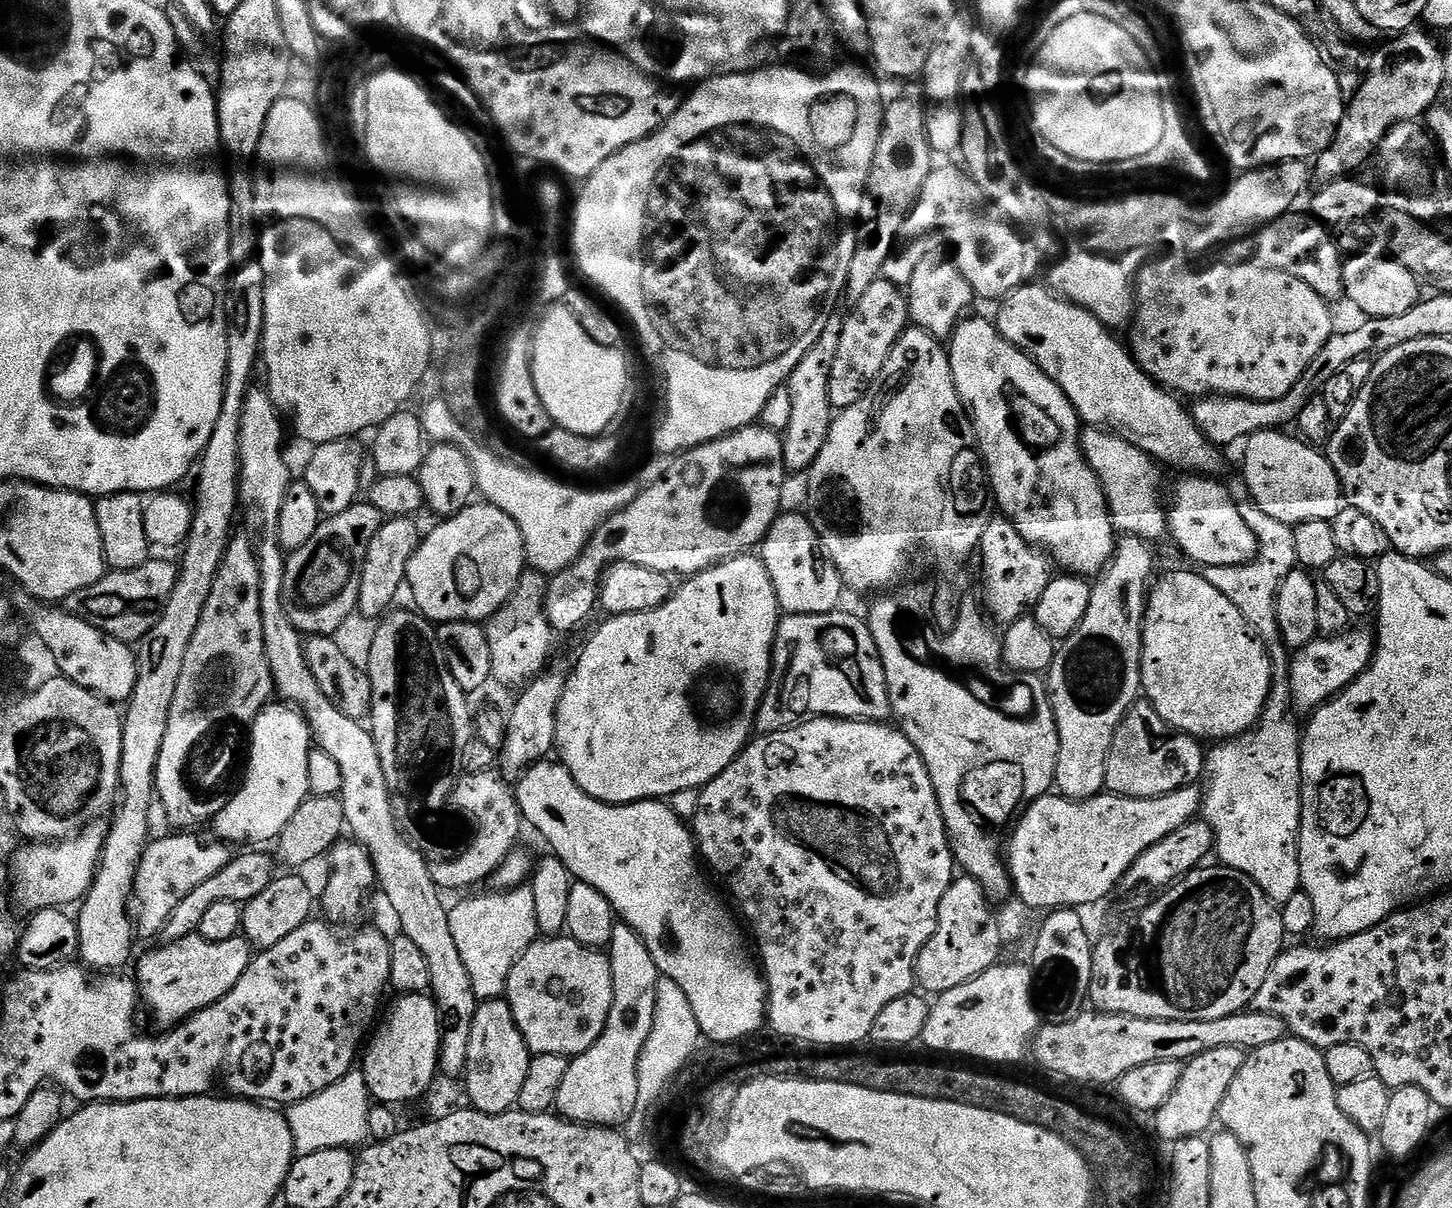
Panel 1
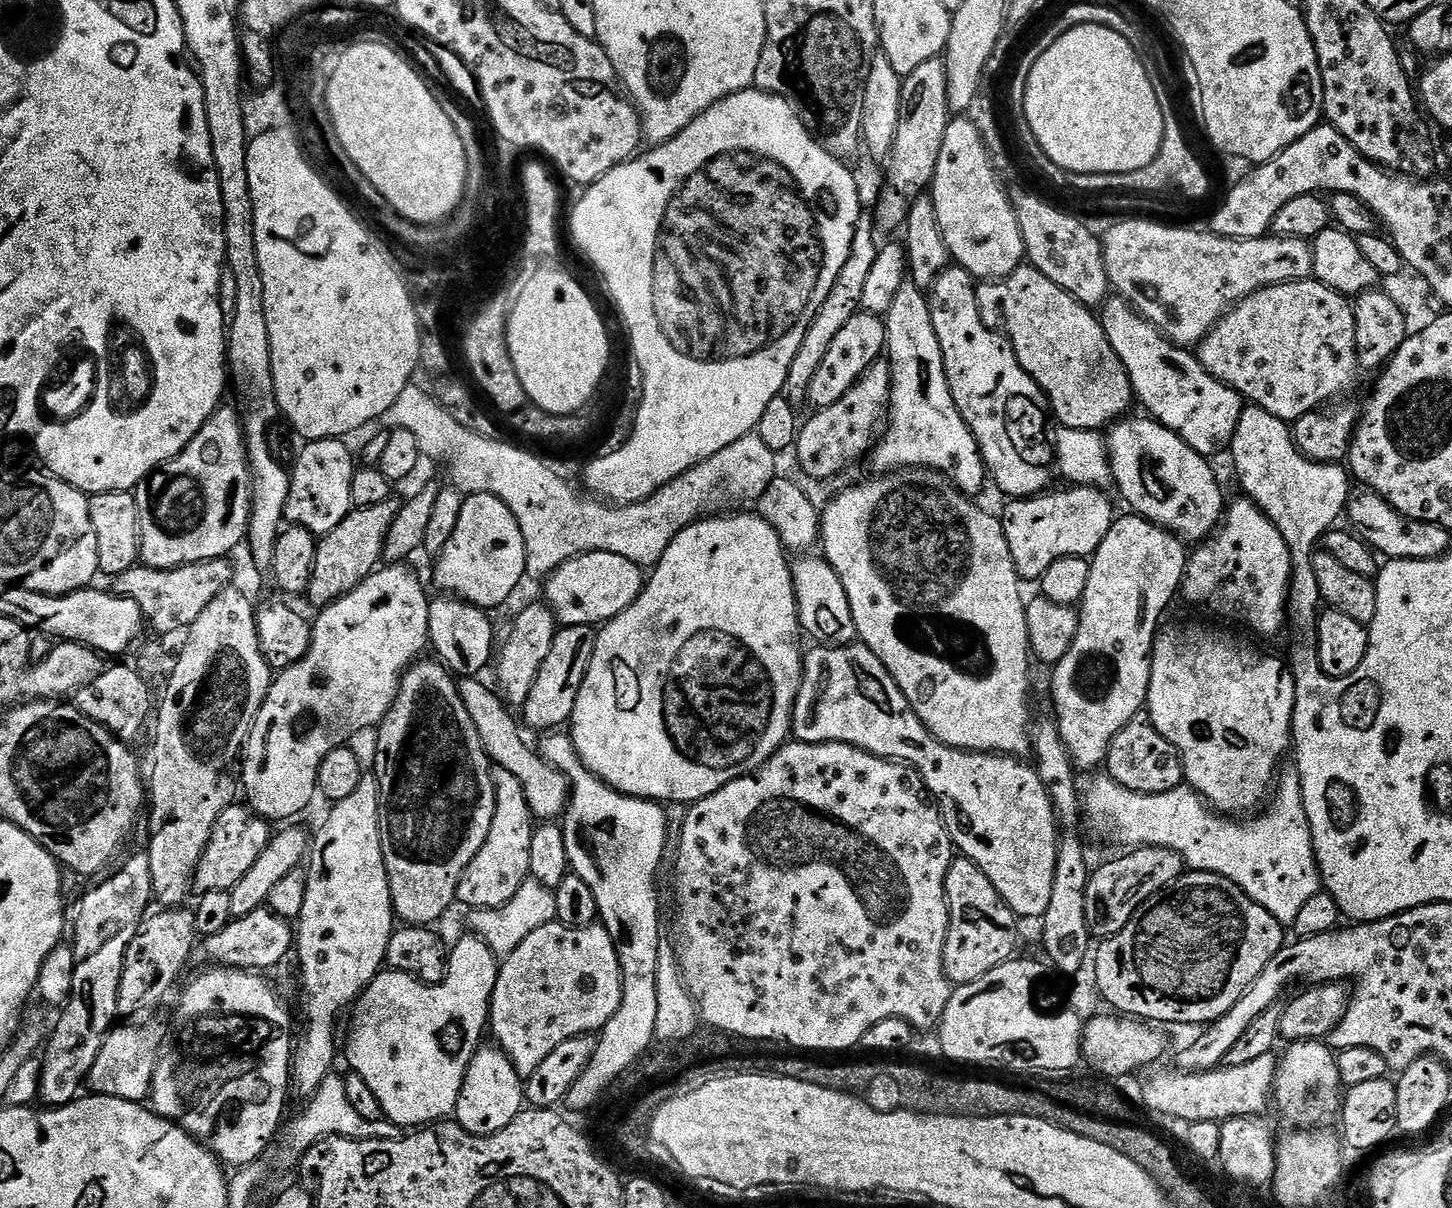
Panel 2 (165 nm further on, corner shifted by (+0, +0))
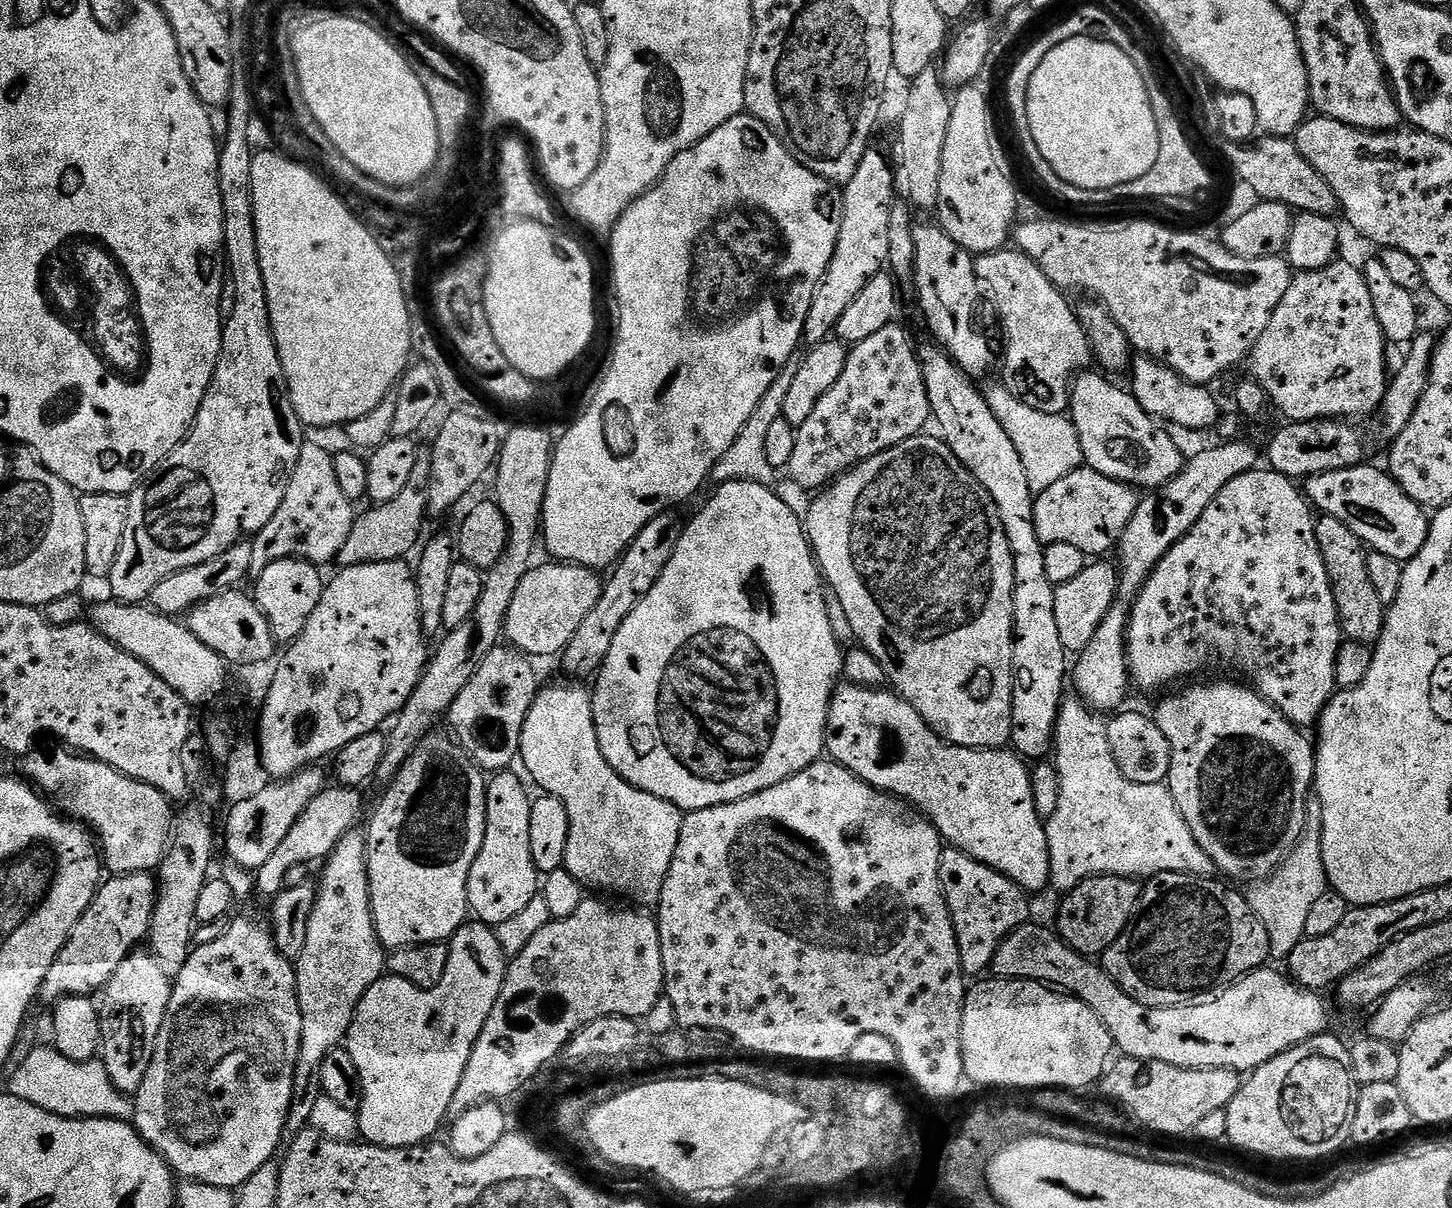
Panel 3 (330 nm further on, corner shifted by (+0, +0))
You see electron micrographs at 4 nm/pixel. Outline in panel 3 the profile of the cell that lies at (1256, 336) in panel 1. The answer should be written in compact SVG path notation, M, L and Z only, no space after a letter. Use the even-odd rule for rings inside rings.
M1333 262L1322 270L1293 275L1290 290L1274 310L1266 330L1248 353L1247 375L1257 380L1268 395L1271 407L1277 408L1288 422L1298 420L1342 420L1368 416L1377 411L1390 383L1390 368L1384 365L1386 341L1370 302L1370 290L1359 267Z

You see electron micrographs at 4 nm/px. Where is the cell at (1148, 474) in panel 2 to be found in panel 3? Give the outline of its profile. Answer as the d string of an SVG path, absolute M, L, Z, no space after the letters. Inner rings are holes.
M1085 370L1070 384L1070 419L1078 430L1078 442L1082 442L1084 464L1098 474L1106 474L1106 478L1114 478L1137 490L1161 488L1183 470L1186 463L1185 453L1180 453L1179 446L1172 441L1171 434L1167 432L1169 429L1157 423L1150 414L1146 414L1142 406L1138 406L1127 387L1119 388L1107 379L1111 380L1099 371Z

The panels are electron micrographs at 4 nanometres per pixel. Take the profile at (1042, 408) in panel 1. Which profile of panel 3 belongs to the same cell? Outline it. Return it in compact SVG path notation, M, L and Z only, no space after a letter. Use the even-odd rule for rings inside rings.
M917 223L914 227L914 258L916 270L914 285L916 296L920 299L920 312L932 331L931 339L939 344L951 356L952 361L964 371L967 376L981 378L992 368L992 348L988 345L988 336L980 329L980 296L982 300L982 285L976 277L976 261L973 253L968 252L950 234L946 234L939 223Z

